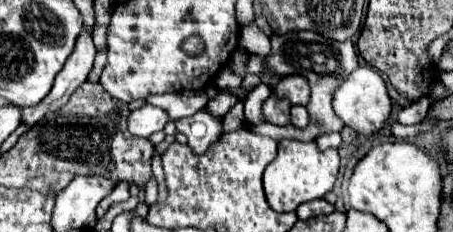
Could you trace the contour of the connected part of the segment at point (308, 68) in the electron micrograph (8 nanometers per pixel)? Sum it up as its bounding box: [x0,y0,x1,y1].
[265,31,357,141]

